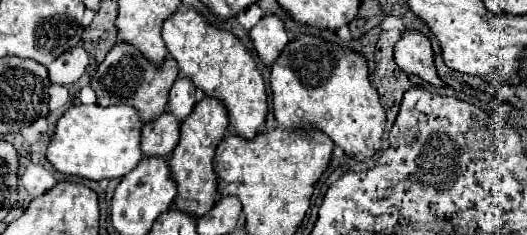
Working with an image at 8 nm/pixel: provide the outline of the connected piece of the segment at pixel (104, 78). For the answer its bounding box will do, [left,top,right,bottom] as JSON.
[91,42,179,124]

